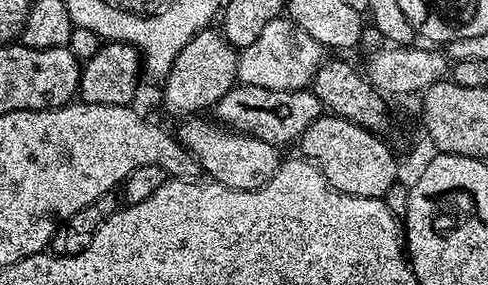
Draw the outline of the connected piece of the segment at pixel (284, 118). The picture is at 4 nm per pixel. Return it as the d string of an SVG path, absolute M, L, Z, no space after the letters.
M238 82L220 102L215 104L212 109L213 119L219 124L227 127L232 132L243 132L252 138L260 138L260 142L268 142L275 146L290 144L301 141L304 130L312 126L312 122L324 114L324 109L320 98L310 88L301 88L300 90L264 90L264 86L248 86Z

